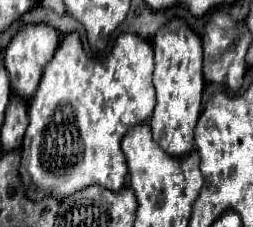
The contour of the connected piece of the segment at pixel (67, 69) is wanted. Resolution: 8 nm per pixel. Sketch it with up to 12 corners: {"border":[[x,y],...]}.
{"border":[[61,39],[29,101],[33,199],[119,191],[151,117],[151,43]]}

